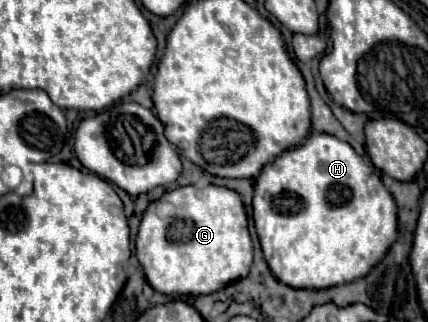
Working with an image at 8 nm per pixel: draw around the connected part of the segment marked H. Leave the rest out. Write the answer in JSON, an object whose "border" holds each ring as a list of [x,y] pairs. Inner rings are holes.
{"border":[[[312,131],[298,147],[266,163],[254,183],[254,223],[270,271],[278,281],[296,289],[326,289],[364,277],[398,235],[396,203],[382,185],[380,173],[350,143],[320,131]]]}

